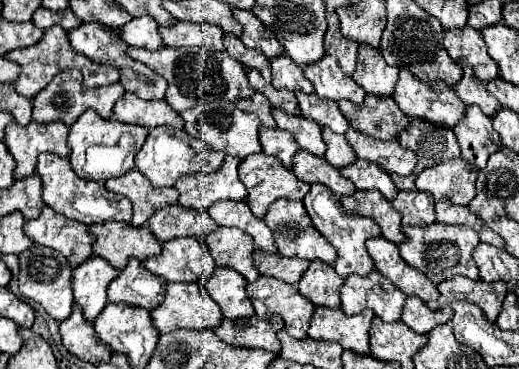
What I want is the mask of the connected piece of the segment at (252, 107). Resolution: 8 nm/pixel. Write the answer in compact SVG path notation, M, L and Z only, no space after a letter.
M255 92L255 94L253 94L251 98L247 98L247 100L239 100L237 106L243 108L243 110L247 110L247 112L257 114L259 120L261 120L261 124L265 124L265 126L269 126L269 128L277 128L273 116L271 116L271 104L267 102L267 98L265 98L261 92Z

